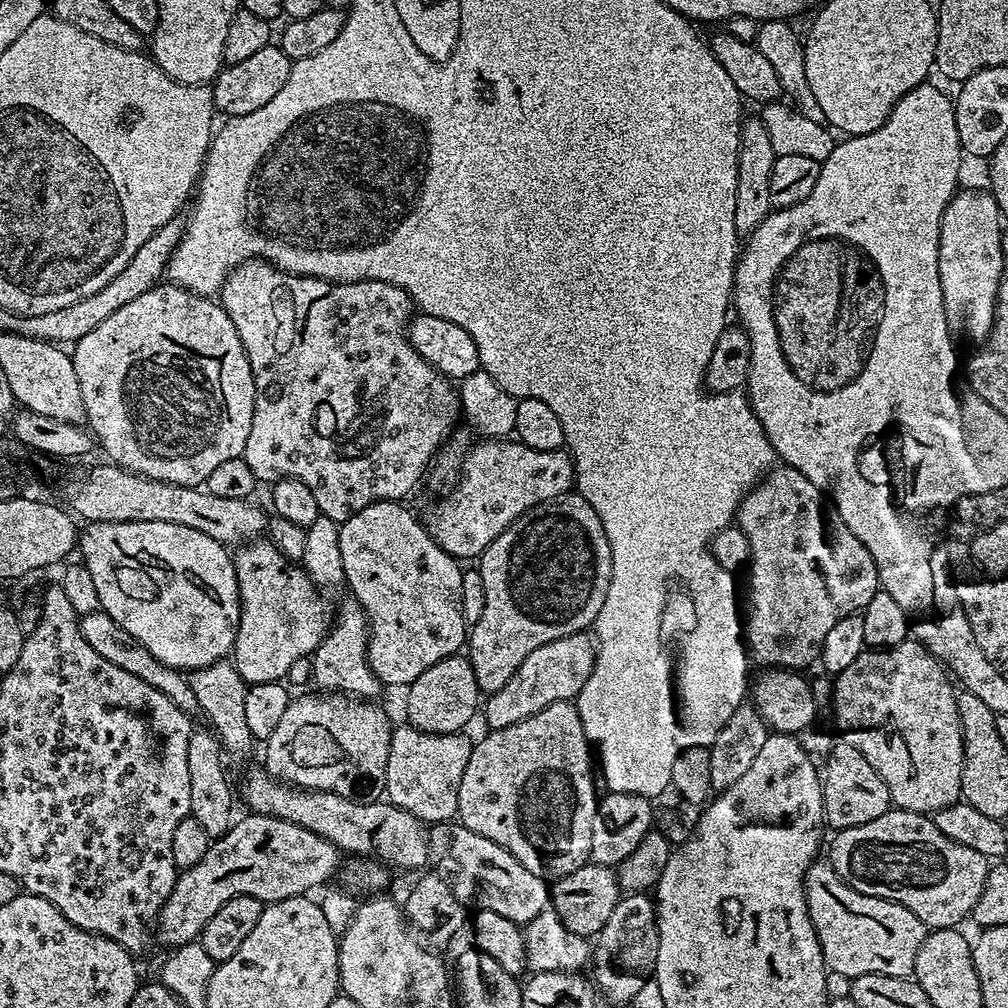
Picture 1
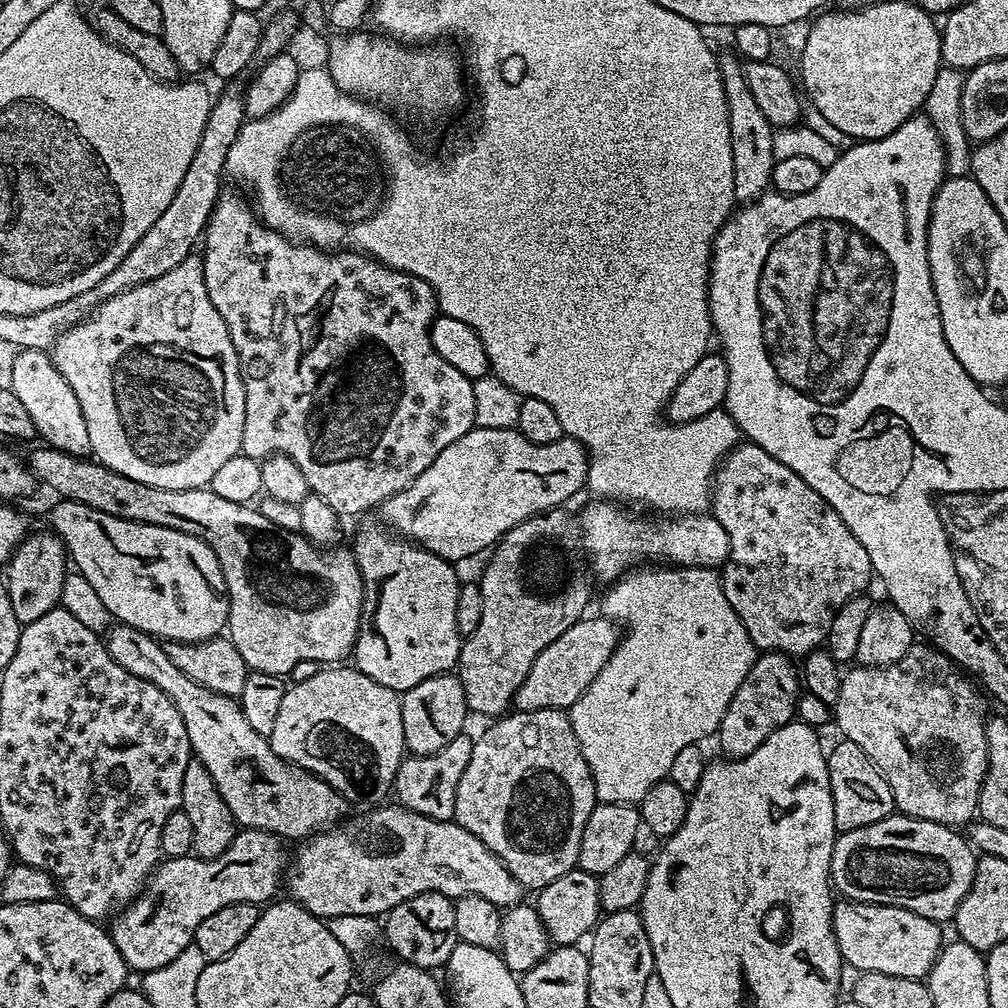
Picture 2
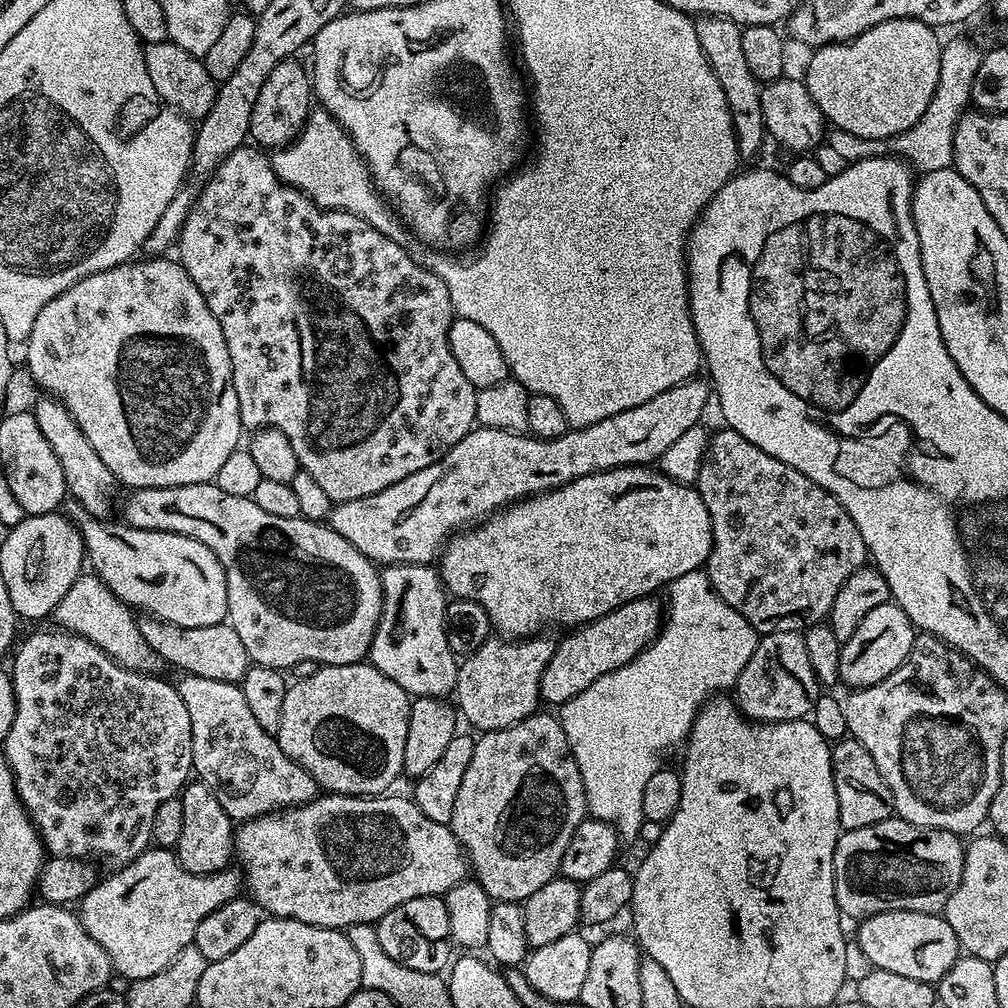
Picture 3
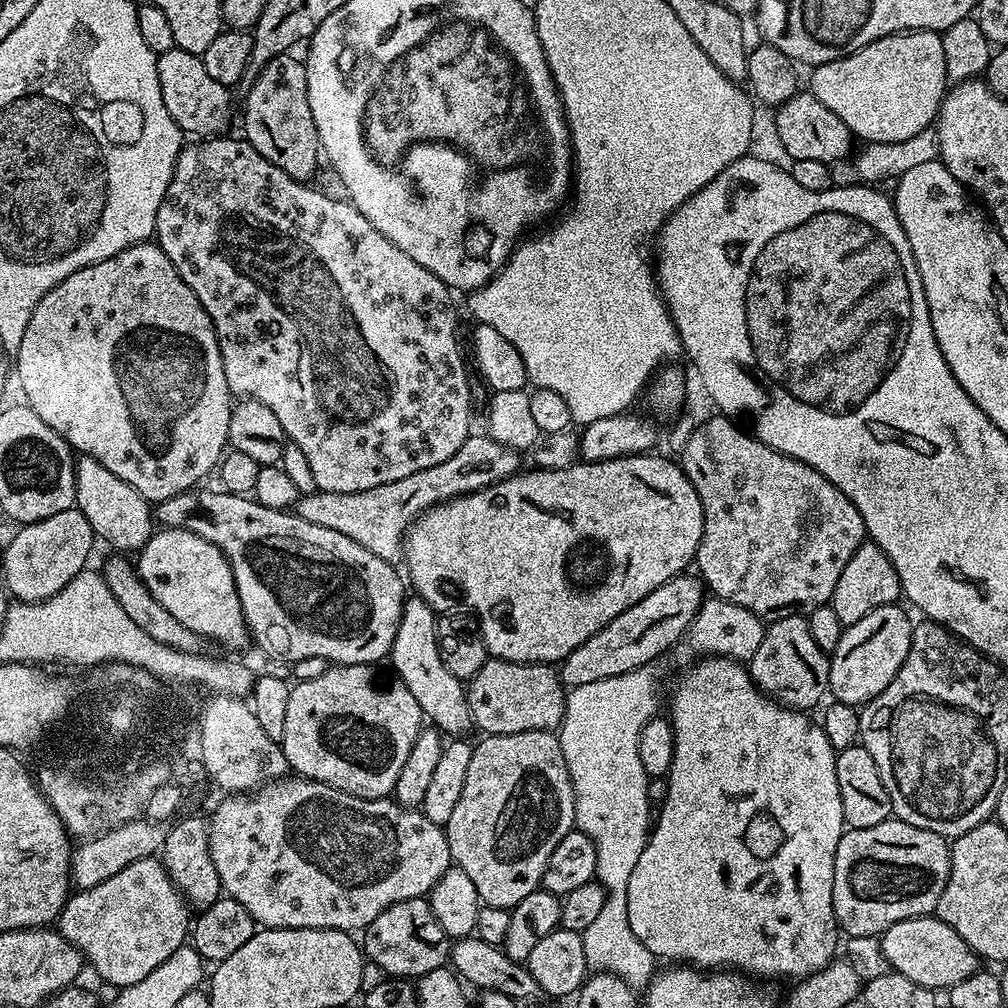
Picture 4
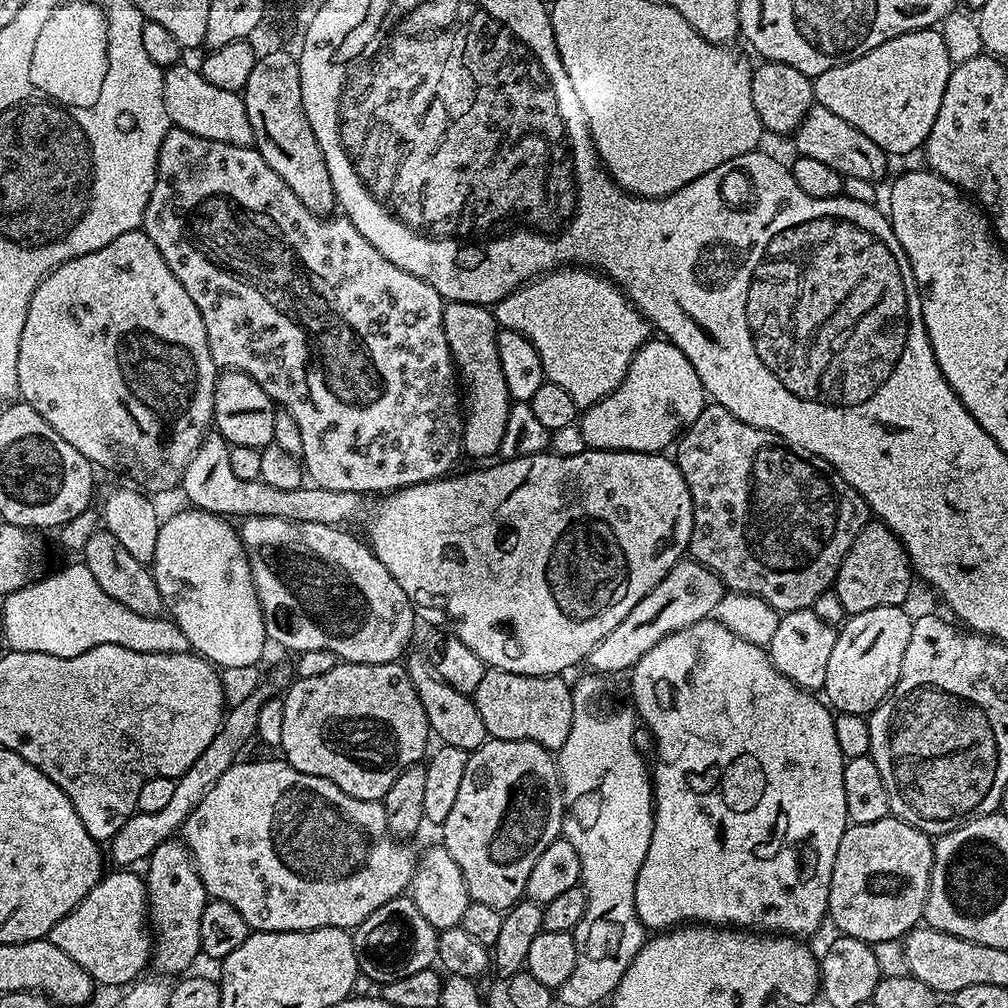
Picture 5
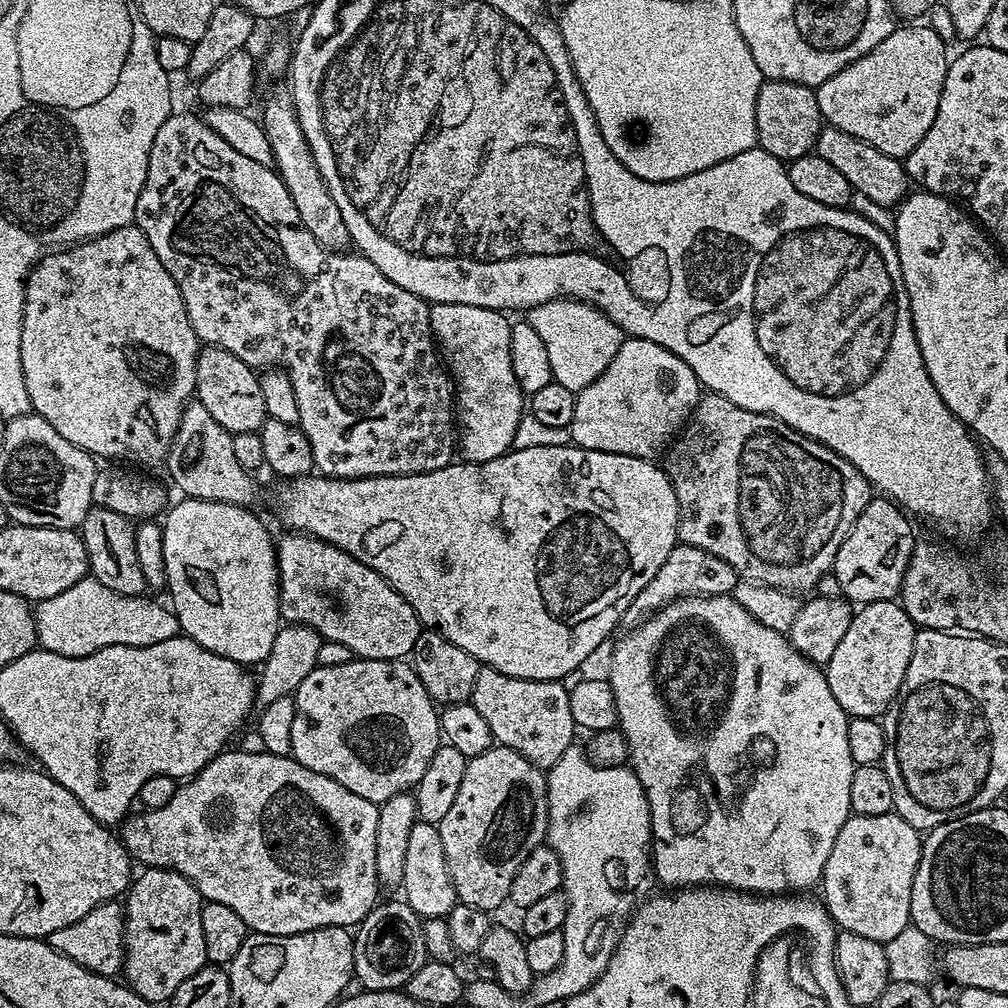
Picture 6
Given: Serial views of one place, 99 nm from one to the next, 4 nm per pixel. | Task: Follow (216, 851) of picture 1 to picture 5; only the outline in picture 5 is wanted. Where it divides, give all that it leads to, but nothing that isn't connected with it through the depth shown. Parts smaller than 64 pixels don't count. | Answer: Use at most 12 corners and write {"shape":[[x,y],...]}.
{"shape":[[112,871],[46,939],[97,985],[149,967],[148,886]]}

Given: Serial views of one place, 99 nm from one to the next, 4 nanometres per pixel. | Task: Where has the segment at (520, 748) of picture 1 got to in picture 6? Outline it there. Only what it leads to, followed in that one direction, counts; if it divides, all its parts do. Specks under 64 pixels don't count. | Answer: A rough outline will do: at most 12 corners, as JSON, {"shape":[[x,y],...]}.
{"shape":[[493,746],[438,825],[457,901],[489,914],[548,834],[548,778]]}

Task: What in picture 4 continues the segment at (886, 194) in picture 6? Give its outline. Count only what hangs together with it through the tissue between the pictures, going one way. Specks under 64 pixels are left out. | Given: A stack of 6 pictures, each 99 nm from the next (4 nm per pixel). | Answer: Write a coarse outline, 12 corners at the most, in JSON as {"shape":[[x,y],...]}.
{"shape":[[811,90],[775,112],[789,161],[831,166],[853,155],[854,137]]}

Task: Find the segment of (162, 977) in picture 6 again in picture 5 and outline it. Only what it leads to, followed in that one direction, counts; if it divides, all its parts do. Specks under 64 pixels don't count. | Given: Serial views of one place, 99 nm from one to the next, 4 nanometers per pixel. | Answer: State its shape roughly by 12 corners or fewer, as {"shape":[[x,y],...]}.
{"shape":[[183,839],[146,867],[150,964],[187,973],[210,897]]}

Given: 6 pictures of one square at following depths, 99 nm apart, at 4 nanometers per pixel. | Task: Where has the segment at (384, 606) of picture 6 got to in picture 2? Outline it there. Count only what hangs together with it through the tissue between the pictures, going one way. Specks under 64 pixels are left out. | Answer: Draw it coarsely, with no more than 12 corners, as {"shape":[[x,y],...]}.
{"shape":[[47,446],[41,485],[197,536],[253,672],[353,655],[355,555],[211,487],[162,490]]}

